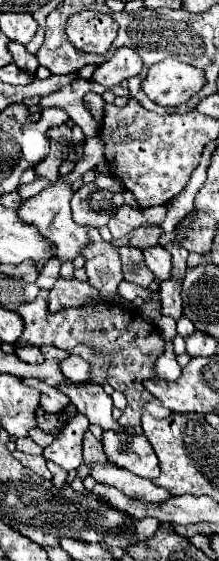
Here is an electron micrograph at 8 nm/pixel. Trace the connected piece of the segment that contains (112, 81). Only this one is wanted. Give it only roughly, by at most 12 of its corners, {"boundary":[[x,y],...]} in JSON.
{"boundary":[[117,48],[95,70],[93,80],[115,86],[137,76],[143,60],[135,50]]}

